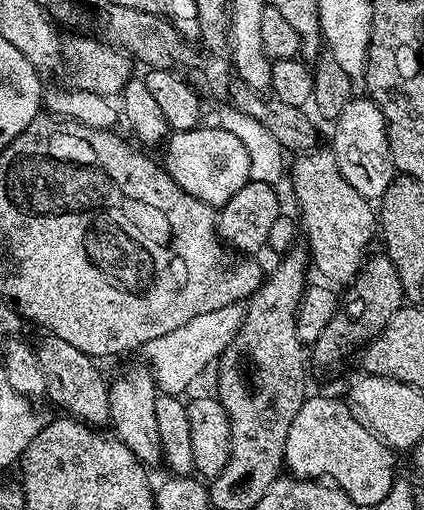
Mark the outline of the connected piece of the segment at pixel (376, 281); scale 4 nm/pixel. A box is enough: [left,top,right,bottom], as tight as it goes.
[311,252,406,369]

